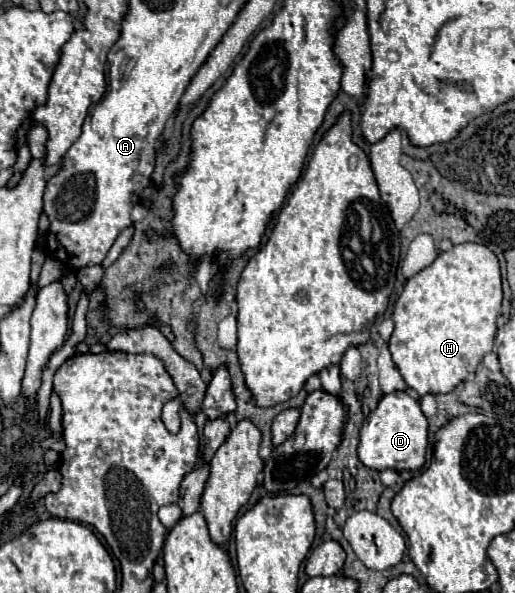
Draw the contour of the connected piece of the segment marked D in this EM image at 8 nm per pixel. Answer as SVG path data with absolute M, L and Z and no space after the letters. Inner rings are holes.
M393 392L379 400L377 410L359 430L359 460L371 470L419 470L425 464L427 448L427 418L423 416L419 402L407 392Z

